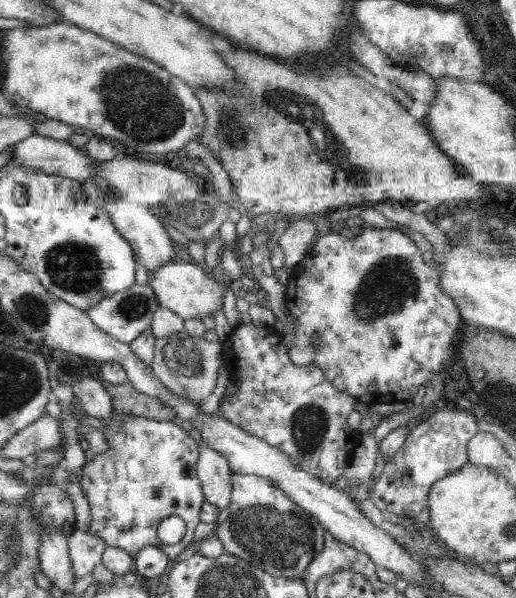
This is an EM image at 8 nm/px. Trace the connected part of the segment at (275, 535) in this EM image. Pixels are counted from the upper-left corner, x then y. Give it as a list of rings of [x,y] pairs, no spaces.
[[[233,473],[229,507],[230,512],[219,517],[214,531],[222,541],[223,551],[258,565],[272,576],[302,579],[307,561],[324,550],[325,529],[321,523],[266,478]]]

